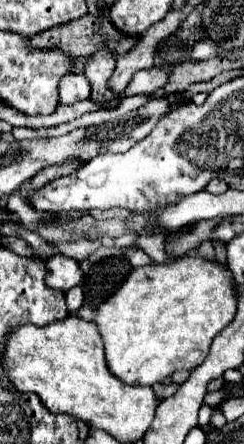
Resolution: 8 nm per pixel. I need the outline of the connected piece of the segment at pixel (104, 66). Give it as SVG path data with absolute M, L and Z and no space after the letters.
M102 46L100 50L96 50L90 60L84 64L84 76L90 80L90 100L100 104L102 108L106 108L106 102L114 102L114 100L120 100L122 96L120 94L114 94L110 88L108 88L108 80L112 76L116 68L116 60L114 60L114 54Z

